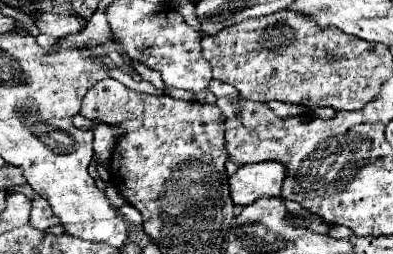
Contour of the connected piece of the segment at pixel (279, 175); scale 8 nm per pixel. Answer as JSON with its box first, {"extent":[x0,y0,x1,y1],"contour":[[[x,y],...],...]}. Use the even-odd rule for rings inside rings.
{"extent":[229,162,285,206],"contour":[[[261,162],[239,166],[239,170],[229,176],[229,194],[233,204],[249,206],[263,196],[279,196],[283,186],[285,170],[279,162]]]}

